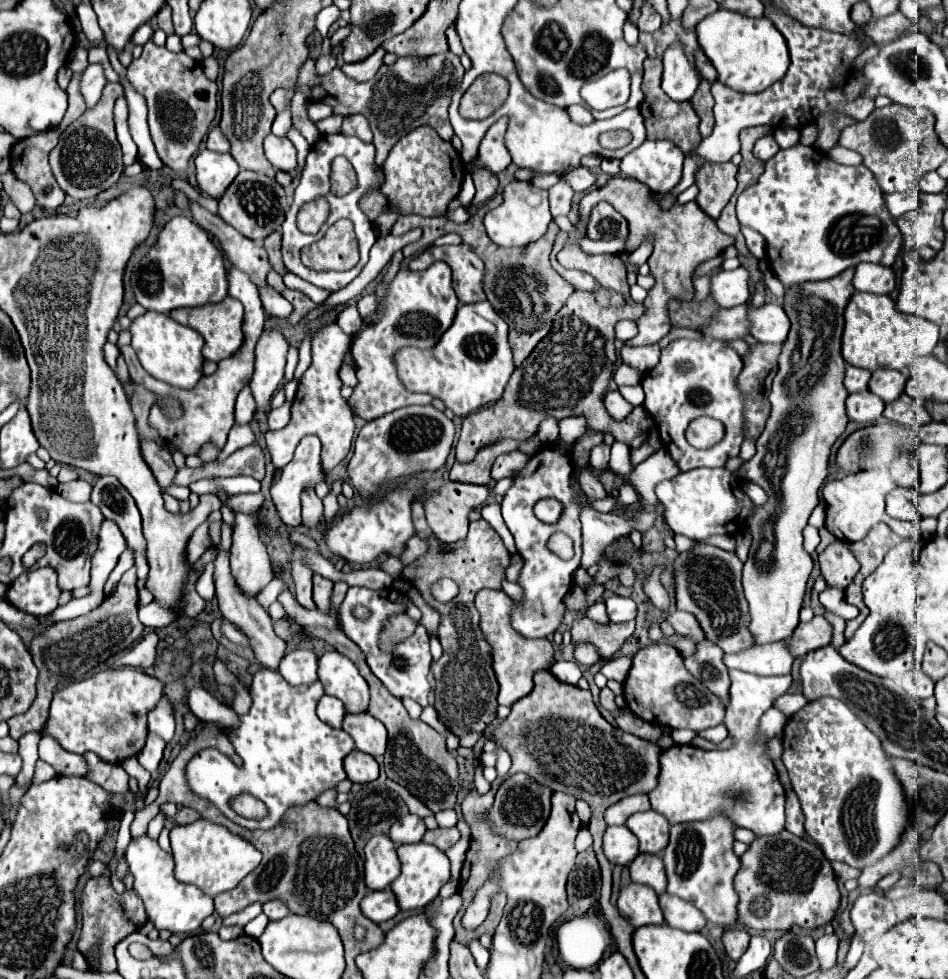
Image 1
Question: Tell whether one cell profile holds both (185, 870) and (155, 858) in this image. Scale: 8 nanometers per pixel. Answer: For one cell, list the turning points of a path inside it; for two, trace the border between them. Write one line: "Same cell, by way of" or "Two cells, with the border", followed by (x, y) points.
Two cells, with the border (172, 855), (175, 861), (176, 879), (182, 883), (199, 887), (206, 895), (210, 895), (213, 898)

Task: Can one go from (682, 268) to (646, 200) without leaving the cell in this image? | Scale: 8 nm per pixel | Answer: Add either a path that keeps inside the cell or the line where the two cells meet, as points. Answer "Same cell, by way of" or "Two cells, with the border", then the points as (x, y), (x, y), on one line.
Same cell, by way of (680, 255)

